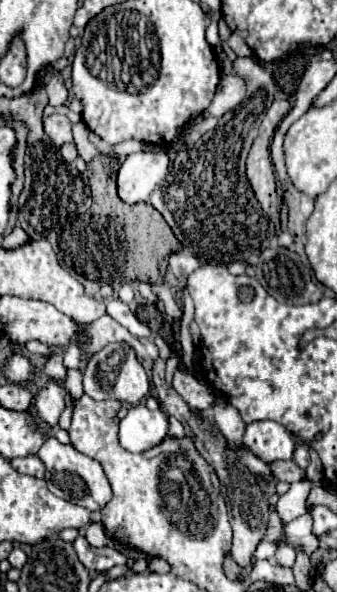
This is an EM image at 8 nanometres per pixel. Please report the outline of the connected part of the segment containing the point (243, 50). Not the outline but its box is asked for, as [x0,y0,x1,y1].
[228,34,254,56]

